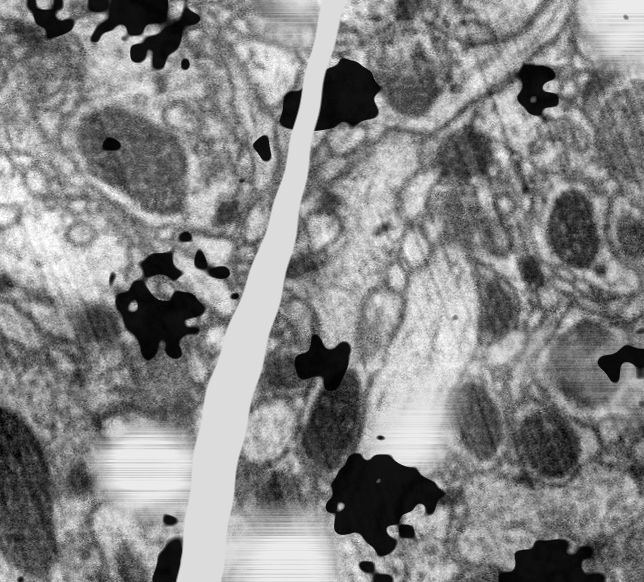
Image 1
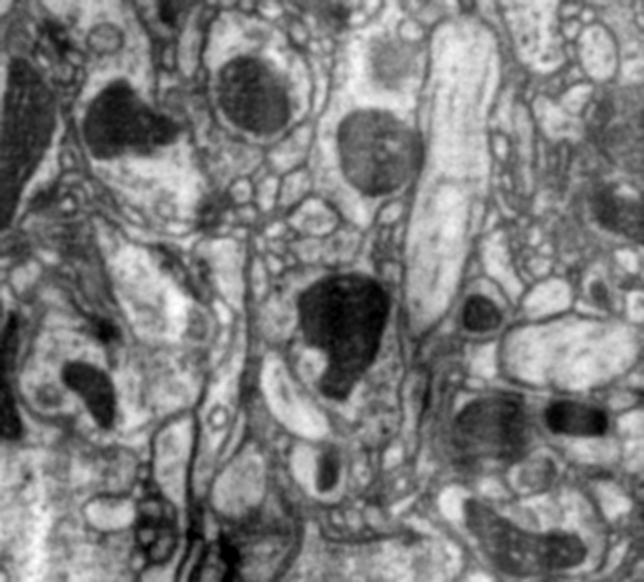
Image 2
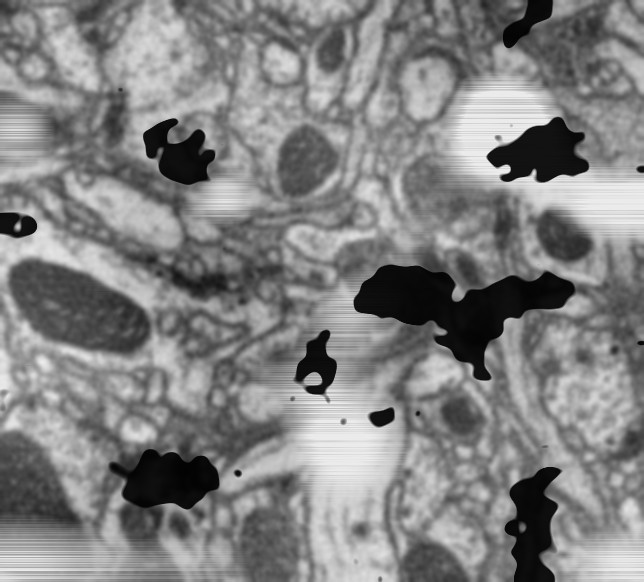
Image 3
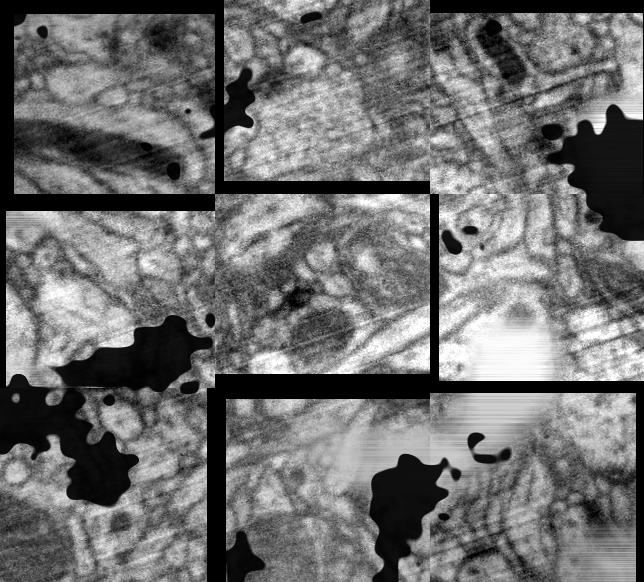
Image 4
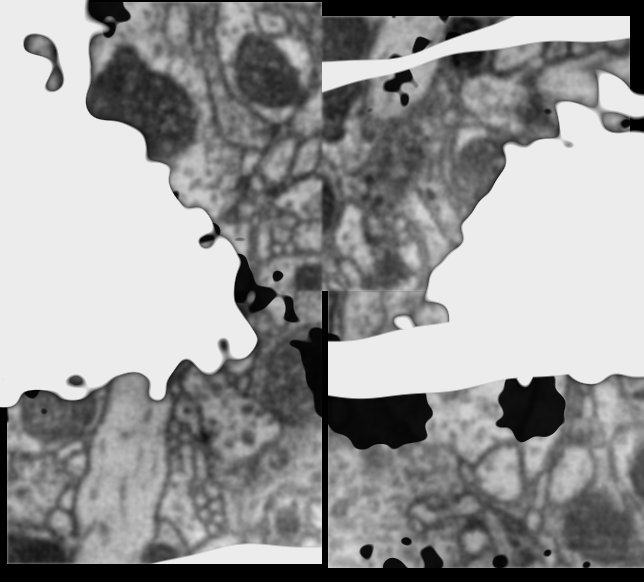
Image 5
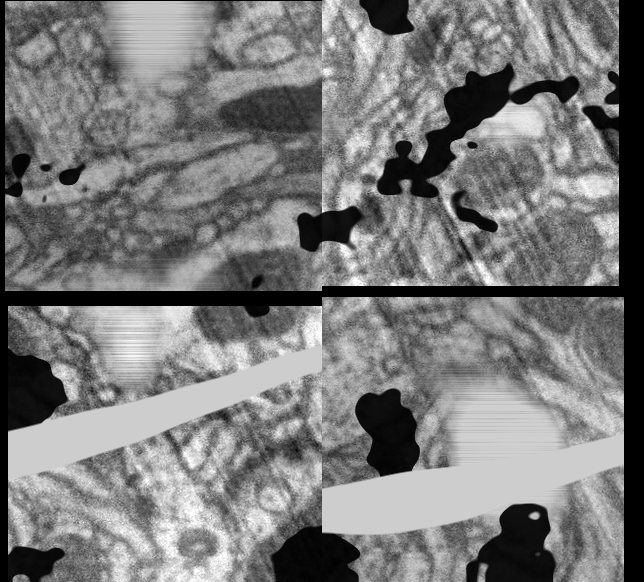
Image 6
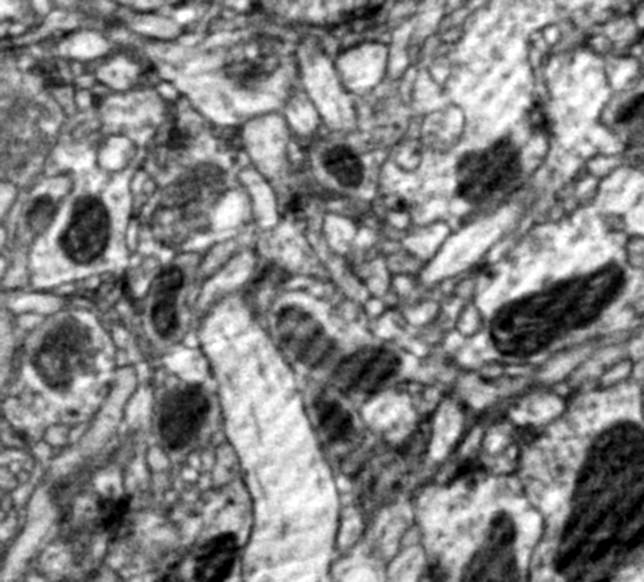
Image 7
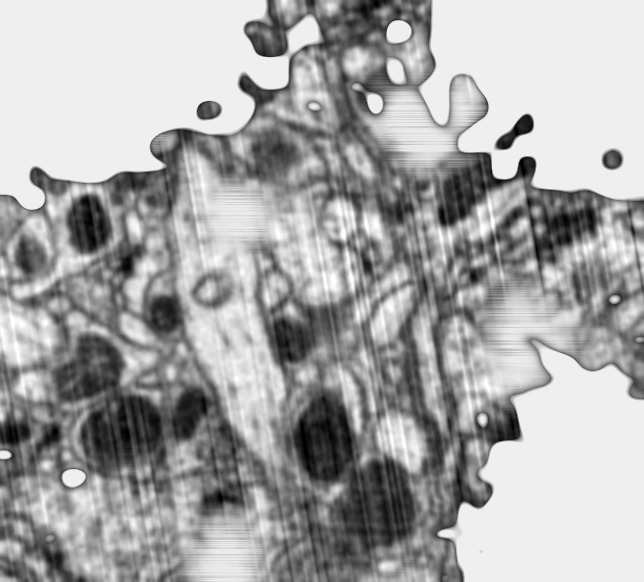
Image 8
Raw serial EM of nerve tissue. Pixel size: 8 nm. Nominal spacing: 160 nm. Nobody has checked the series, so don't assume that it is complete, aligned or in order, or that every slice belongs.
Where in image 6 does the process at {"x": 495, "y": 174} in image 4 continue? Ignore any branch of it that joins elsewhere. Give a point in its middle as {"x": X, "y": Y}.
{"x": 436, "y": 253}

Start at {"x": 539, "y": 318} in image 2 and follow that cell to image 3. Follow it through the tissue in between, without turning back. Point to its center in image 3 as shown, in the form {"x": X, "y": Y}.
{"x": 438, "y": 372}

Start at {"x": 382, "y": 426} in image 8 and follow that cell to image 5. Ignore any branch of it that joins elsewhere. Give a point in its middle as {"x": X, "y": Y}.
{"x": 572, "y": 475}

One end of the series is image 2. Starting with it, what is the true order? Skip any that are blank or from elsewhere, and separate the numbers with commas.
2, 5, 8, 1, 7, 3, 6, 4

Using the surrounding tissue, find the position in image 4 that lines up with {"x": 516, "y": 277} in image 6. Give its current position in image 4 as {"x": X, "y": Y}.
{"x": 421, "y": 280}

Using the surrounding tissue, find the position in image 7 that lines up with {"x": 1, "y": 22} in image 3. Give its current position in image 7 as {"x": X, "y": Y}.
{"x": 642, "y": 22}

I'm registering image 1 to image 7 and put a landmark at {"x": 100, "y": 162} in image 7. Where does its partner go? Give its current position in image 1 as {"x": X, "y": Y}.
{"x": 559, "y": 165}

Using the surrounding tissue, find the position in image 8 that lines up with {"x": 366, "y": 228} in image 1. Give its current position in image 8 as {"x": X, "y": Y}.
{"x": 294, "y": 224}

